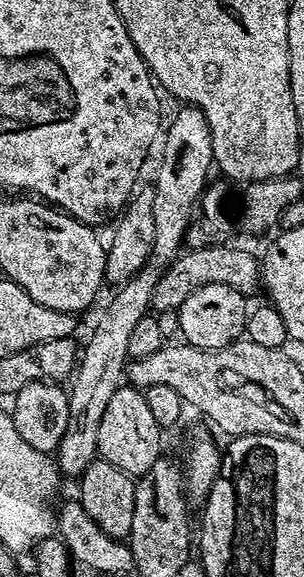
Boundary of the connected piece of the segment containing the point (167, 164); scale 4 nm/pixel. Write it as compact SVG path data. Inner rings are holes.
M180 106L180 109L173 122L168 122L166 131L163 135L165 143L163 145L163 157L155 171L153 186L152 214L154 216L154 236L152 239L152 251L149 256L149 264L144 265L139 272L126 281L114 293L116 293L105 311L100 315L89 341L83 345L75 376L72 378L68 388L69 410L67 411L67 427L64 428L63 437L59 439L58 447L55 452L55 464L62 474L74 473L80 475L84 473L86 467L92 461L98 460L97 444L99 443L99 419L103 419L103 410L107 407L108 400L114 395L115 391L122 386L127 362L129 359L127 346L131 339L132 329L139 323L140 319L148 316L152 306L155 284L159 281L166 266L180 256L183 244L181 245L193 211L200 204L202 195L208 186L207 175L214 166L213 144L211 143L210 125L207 123L206 116L201 109L193 106Z

